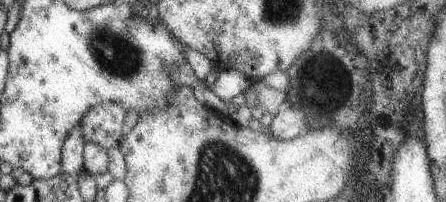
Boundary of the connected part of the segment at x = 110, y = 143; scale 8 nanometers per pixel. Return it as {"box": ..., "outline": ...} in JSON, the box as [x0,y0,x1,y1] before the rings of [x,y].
{"box":[79,102,126,150],"outline":[[[101,102],[89,108],[79,120],[79,127],[81,128],[84,142],[95,142],[106,150],[110,147],[118,147],[125,133],[124,130],[122,130],[125,113],[126,111],[120,104],[113,102]]]}

